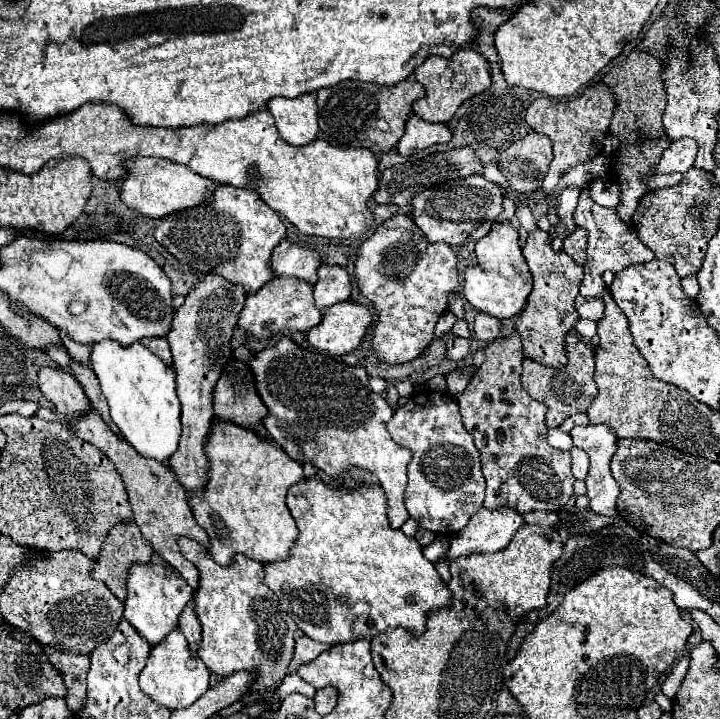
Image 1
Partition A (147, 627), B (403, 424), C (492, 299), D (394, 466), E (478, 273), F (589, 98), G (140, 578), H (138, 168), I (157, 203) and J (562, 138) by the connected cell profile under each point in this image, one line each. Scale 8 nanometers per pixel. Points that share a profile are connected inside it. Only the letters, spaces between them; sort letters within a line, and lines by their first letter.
A G
B
C E
D
F J
H I

